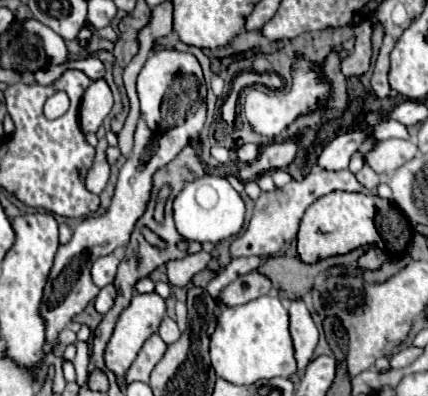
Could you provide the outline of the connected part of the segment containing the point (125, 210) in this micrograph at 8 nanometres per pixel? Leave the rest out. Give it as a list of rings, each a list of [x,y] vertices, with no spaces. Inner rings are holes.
[[[161,49],[149,55],[139,77],[137,95],[141,103],[141,117],[135,129],[135,145],[125,165],[119,171],[117,187],[109,209],[99,217],[89,217],[73,229],[73,239],[61,245],[49,281],[43,293],[43,319],[47,321],[47,349],[53,349],[61,329],[79,315],[91,299],[97,297],[99,287],[91,279],[91,263],[99,257],[115,253],[119,247],[127,247],[135,223],[145,213],[153,191],[153,175],[177,157],[177,153],[189,145],[191,139],[199,137],[205,117],[207,103],[199,93],[199,77],[203,77],[201,65],[195,55],[173,49]]]

